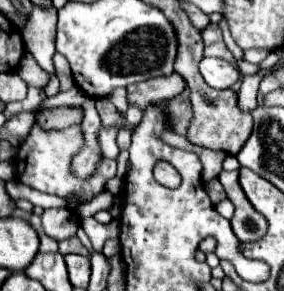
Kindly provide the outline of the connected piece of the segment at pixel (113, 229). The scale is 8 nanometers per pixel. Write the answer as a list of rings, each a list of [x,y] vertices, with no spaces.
[[[88,217],[81,218],[80,221],[96,252],[102,253],[105,241],[119,236],[119,220],[113,219],[109,224],[101,224],[94,217]]]

